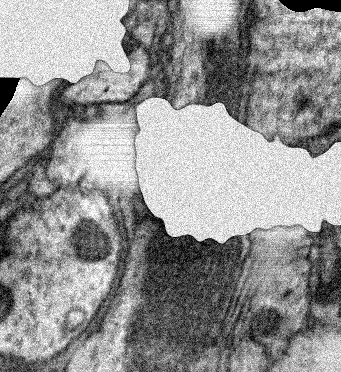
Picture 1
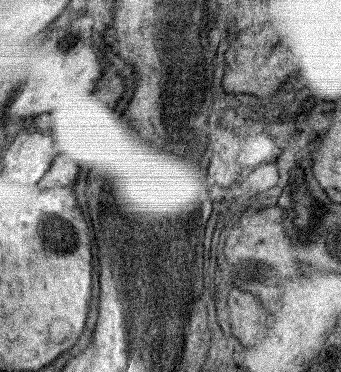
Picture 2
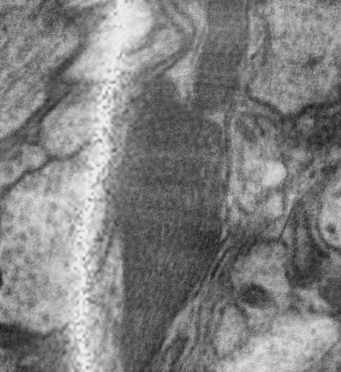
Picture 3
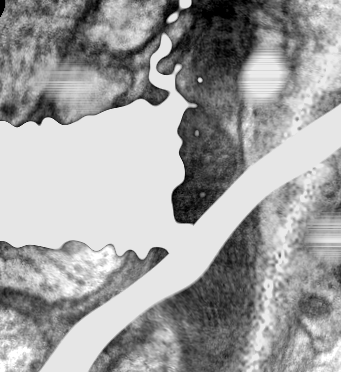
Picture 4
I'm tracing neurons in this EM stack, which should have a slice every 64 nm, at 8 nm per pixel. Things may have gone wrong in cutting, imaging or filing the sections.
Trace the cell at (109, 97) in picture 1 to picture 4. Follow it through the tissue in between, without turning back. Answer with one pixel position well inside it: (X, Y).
(133, 10)

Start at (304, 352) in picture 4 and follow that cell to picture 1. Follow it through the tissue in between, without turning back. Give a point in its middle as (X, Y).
(249, 364)

